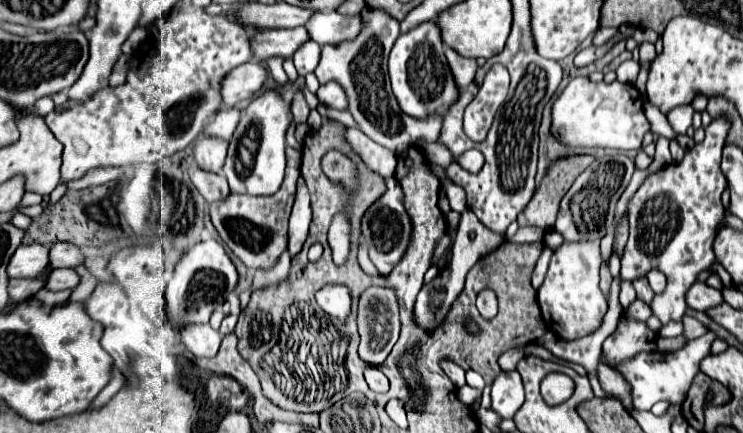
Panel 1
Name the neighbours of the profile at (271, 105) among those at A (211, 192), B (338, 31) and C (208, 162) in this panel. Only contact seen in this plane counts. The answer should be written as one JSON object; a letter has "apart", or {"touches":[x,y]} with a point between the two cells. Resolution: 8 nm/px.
{"A":{"touches":[227,182]},"B":"apart","C":{"touches":[225,157]}}

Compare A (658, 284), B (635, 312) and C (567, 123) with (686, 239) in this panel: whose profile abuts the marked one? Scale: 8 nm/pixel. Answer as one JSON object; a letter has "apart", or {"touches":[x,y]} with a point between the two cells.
{"A":{"touches":[664,276]},"B":{"touches":[651,309]},"C":"apart"}

